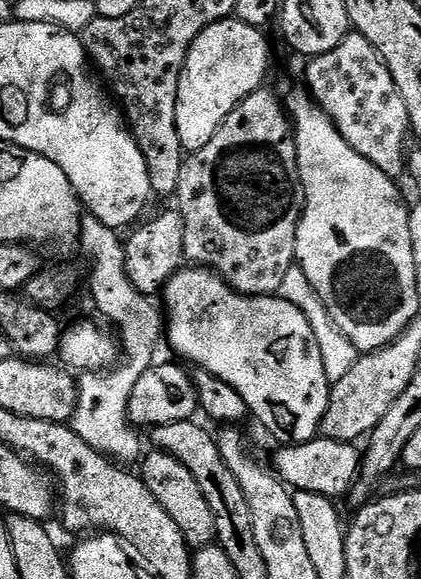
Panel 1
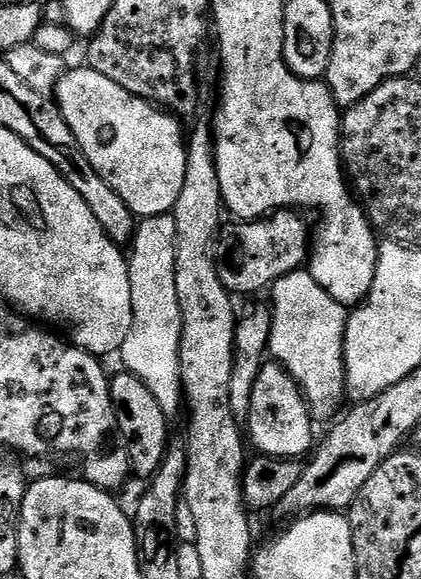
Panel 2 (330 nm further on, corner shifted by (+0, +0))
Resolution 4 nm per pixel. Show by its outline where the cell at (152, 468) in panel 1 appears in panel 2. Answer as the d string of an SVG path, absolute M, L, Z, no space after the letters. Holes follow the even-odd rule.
M120 370L117 376L113 375L108 389L112 399L112 409L116 412L118 436L124 439L122 448L128 453L131 471L135 475L137 472L138 475L144 476L143 478L151 478L160 469L162 458L168 452L170 420L158 406L154 394L146 390L146 382L142 382L129 371Z

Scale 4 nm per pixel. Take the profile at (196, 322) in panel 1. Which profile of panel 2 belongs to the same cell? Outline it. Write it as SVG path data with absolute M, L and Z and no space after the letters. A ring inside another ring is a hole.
M275 362L263 363L257 381L254 382L253 397L250 399L250 414L247 433L250 436L250 444L257 449L257 453L266 456L290 456L293 458L304 458L313 451L312 427L314 421L312 413L308 410L308 401L304 398L304 391L300 389L300 384L292 377L281 364Z

